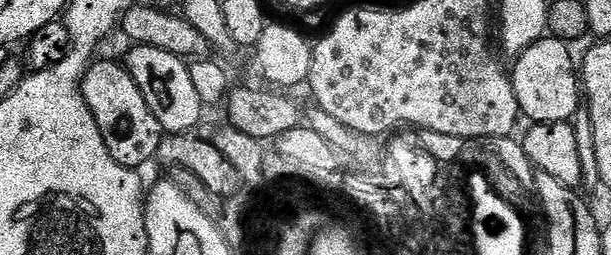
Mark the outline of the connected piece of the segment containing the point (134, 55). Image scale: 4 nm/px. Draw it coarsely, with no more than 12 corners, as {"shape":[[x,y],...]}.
{"shape":[[134,45],[124,58],[163,132],[184,135],[204,108],[187,60]]}

